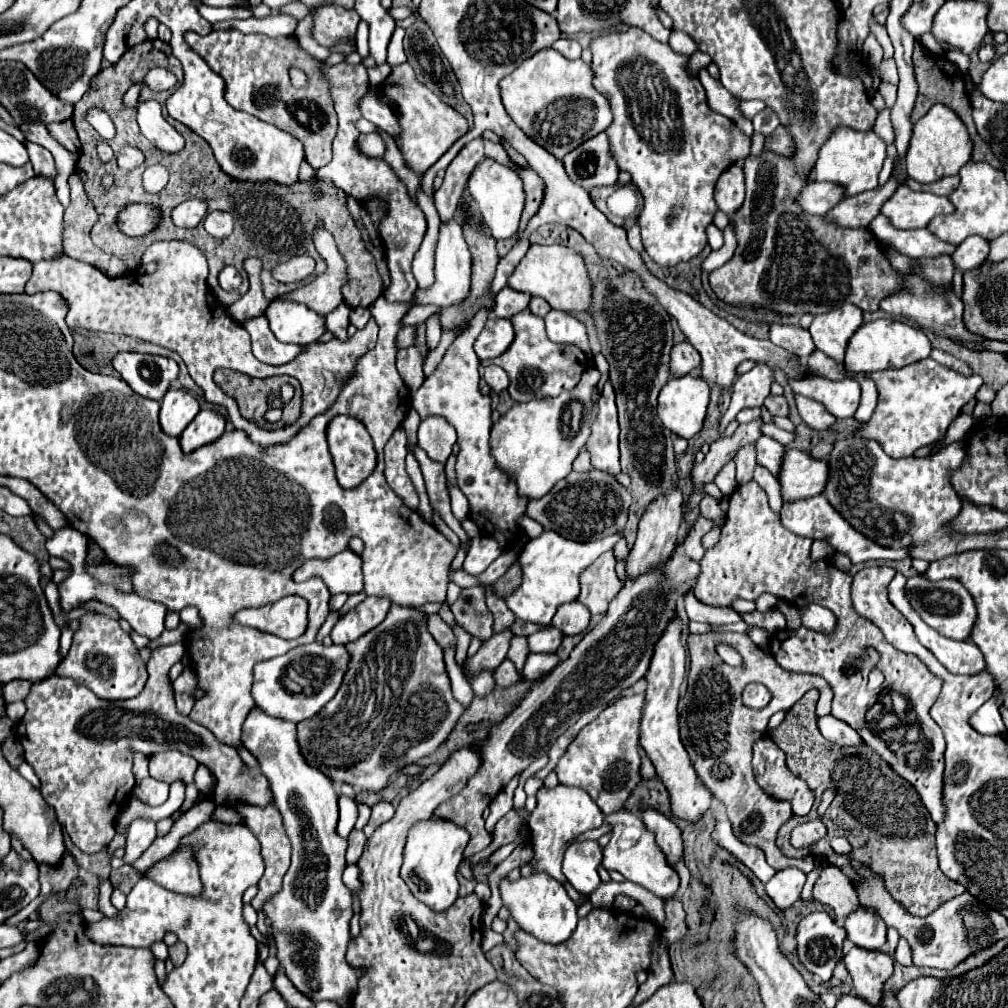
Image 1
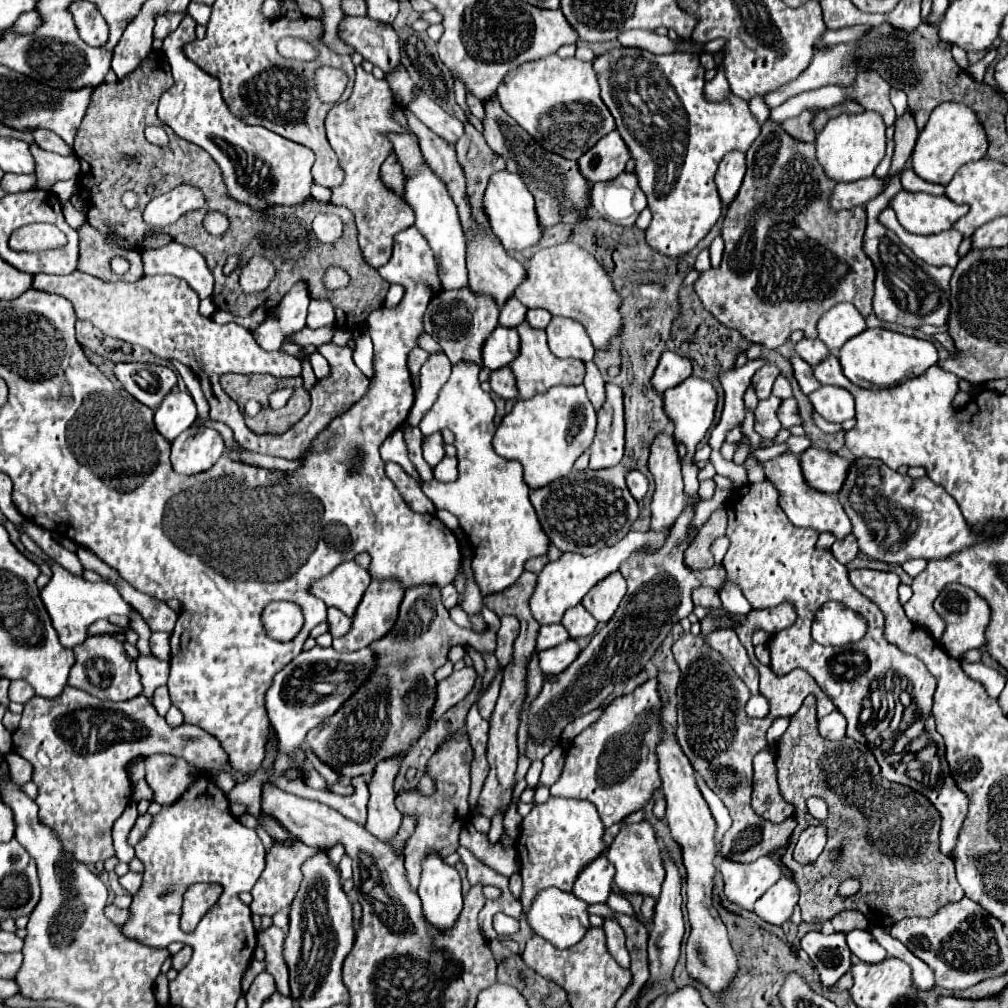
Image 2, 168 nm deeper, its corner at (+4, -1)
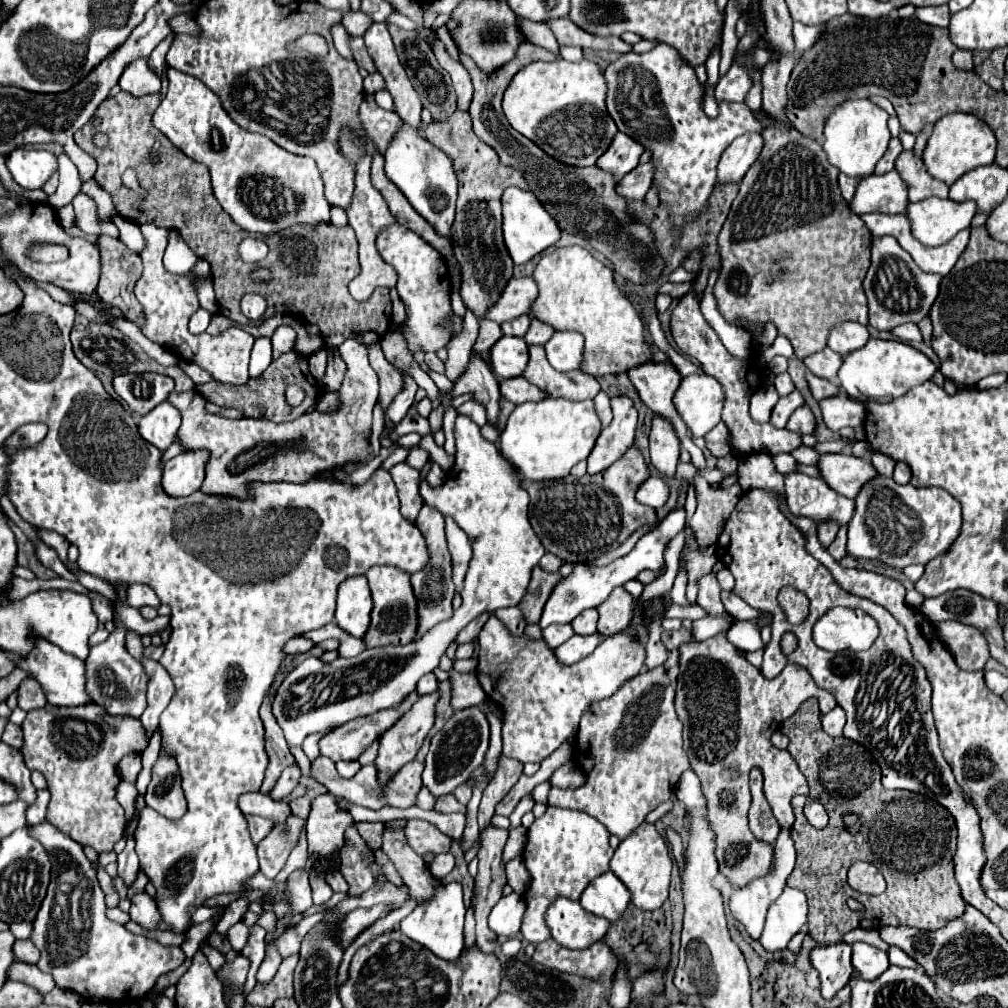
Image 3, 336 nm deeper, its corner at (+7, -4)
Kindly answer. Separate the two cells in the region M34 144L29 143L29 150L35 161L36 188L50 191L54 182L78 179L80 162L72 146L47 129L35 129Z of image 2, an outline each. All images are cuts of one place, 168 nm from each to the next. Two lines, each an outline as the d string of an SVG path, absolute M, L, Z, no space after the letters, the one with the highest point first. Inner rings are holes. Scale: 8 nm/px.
M35 129L31 131L33 134L33 140L35 140L35 145L42 151L54 152L60 154L60 156L71 156L74 155L74 150L72 146L65 143L65 140L47 129Z
M29 143L29 150L35 161L36 188L50 191L54 182L78 179L80 162L76 155L60 156L54 152L41 150Z

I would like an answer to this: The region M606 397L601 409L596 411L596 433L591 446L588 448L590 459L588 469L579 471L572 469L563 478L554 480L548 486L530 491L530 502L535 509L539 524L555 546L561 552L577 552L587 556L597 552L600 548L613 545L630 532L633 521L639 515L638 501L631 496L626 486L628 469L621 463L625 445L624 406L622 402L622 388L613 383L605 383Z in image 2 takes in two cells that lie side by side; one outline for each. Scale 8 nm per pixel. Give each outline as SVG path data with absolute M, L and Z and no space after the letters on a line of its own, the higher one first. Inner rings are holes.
M605 383L606 397L601 409L596 411L596 433L588 448L588 469L613 468L621 463L625 445L624 406L622 388Z
M622 464L597 471L572 469L569 474L554 480L548 486L530 491L531 505L549 541L553 542L561 552L577 552L577 554L587 556L624 538L639 515L638 501L631 496L626 486L627 474L628 469Z

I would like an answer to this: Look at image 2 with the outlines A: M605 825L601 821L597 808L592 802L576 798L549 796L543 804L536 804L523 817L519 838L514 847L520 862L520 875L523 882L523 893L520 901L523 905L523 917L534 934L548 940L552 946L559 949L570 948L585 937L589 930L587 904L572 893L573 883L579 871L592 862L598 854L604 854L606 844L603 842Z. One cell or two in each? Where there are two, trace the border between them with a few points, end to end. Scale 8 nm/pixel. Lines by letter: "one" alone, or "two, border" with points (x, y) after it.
A: two, border (571, 892), (554, 886), (541, 889), (532, 898), (525, 910)

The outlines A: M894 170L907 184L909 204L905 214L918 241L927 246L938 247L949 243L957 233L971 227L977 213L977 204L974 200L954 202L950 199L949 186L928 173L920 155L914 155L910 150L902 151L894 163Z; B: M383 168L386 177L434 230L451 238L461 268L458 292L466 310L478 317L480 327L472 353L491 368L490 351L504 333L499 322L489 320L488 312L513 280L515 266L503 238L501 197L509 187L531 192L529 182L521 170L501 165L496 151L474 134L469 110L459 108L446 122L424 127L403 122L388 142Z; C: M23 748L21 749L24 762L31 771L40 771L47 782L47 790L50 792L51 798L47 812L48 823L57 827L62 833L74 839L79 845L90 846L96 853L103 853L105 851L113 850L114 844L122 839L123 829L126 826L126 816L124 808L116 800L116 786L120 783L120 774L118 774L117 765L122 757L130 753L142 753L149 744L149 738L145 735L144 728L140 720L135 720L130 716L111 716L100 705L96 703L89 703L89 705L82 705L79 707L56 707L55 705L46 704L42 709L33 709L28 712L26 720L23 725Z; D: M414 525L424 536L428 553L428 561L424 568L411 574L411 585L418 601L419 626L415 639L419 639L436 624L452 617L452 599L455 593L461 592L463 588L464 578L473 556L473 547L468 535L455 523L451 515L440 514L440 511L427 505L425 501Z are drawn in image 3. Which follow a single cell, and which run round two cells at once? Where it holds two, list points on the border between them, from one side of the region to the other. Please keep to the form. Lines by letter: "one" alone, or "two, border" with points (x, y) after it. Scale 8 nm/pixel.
A: two, border (948, 198), (929, 196), (916, 202), (909, 202)
B: two, border (422, 127), (422, 134), (452, 161), (458, 181), (454, 218), (450, 228), (451, 237)
C: one
D: two, border (443, 514), (444, 536), (452, 566), (452, 582), (457, 591)

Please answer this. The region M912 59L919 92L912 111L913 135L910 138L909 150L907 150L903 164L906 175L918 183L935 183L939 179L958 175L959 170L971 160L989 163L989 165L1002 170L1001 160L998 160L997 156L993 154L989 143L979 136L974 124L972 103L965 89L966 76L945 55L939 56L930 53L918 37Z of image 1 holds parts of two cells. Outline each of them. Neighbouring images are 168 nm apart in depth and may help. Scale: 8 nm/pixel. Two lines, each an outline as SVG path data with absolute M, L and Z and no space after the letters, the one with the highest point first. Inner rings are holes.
M918 37L916 38L916 46L914 48L912 59L919 88L918 97L912 111L912 122L915 124L919 119L922 119L933 105L938 105L938 103L947 105L947 107L952 109L952 112L957 113L958 118L963 120L966 129L969 130L969 135L971 136L974 146L972 160L975 162L989 163L989 165L1002 170L1001 160L998 160L997 156L993 154L989 143L986 143L986 141L979 136L979 132L974 124L972 103L965 89L966 76L961 73L959 68L956 67L954 63L951 63L945 55L939 56L930 53L929 50L923 46L923 43L921 43Z
M938 103L914 124L903 168L906 175L918 183L935 183L939 179L958 175L959 170L972 160L973 149L973 141L963 120L947 105Z

